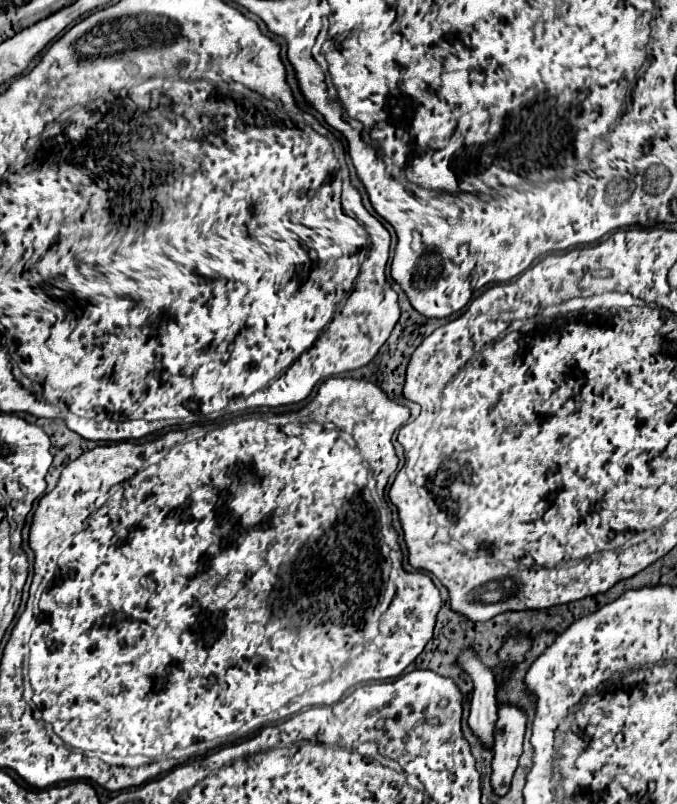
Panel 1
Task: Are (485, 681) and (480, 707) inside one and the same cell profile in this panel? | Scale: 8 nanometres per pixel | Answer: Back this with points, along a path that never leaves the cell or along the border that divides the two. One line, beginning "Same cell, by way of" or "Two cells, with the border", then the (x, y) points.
Same cell, by way of (483, 695)

